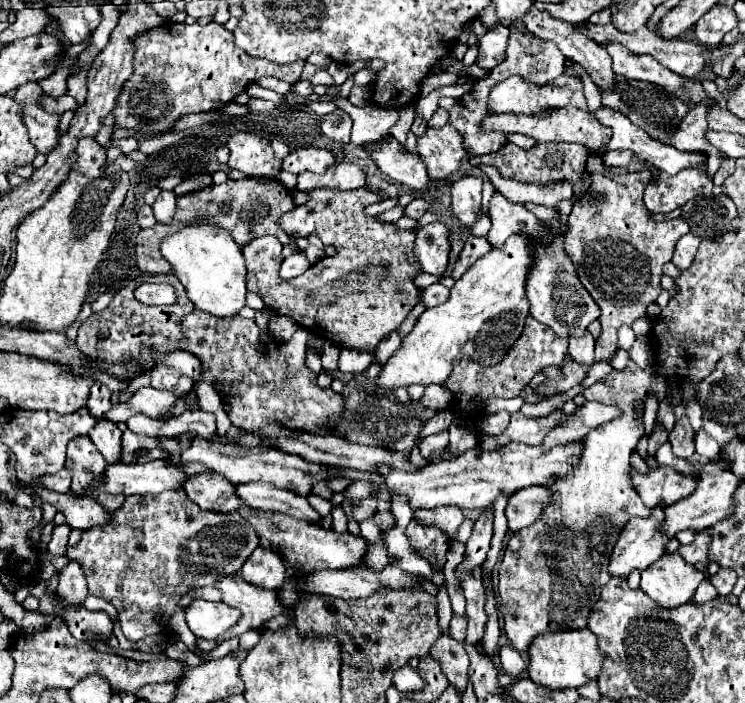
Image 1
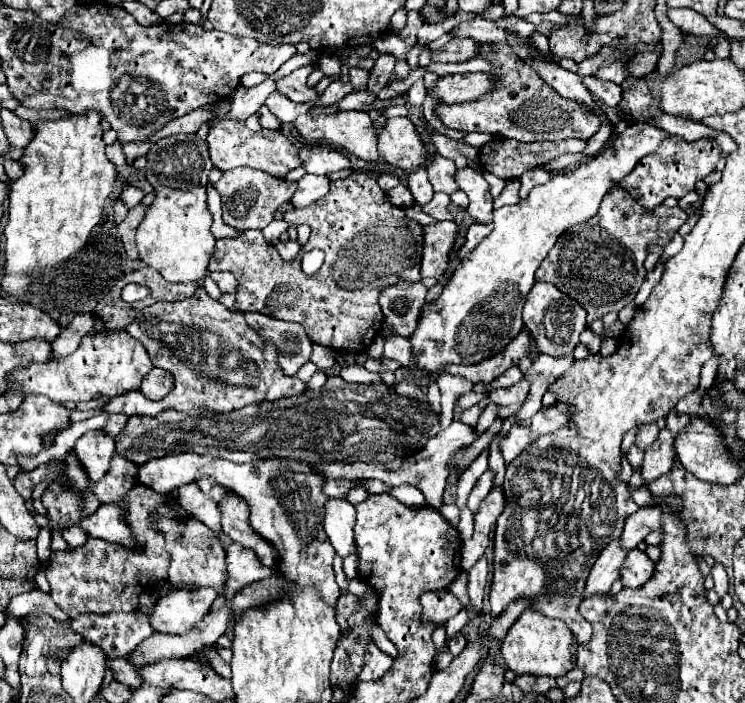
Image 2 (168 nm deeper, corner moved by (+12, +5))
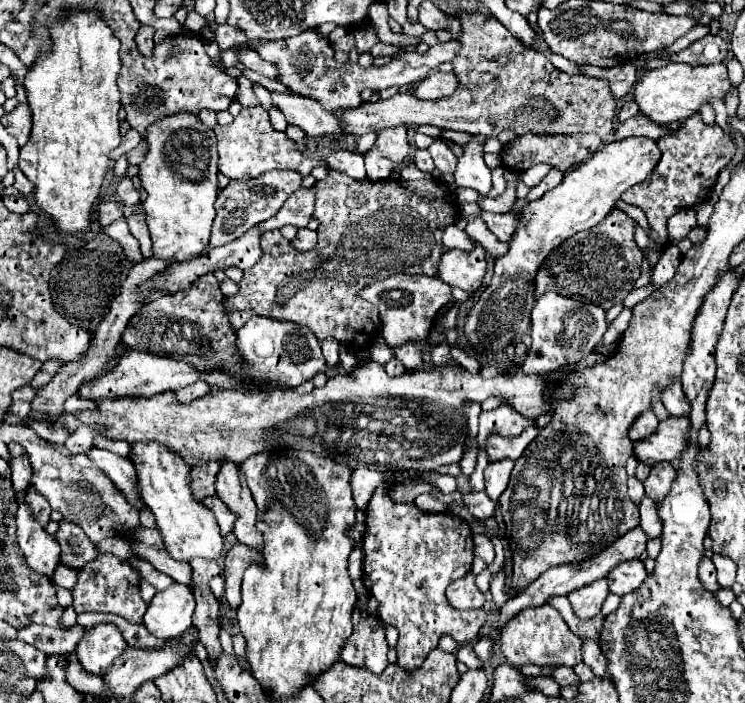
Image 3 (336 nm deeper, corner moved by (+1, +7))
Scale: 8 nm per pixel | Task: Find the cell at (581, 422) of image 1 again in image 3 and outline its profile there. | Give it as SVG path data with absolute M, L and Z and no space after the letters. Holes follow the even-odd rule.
M527 427L517 437L501 437L497 433L489 435L487 441L485 441L485 447L483 447L487 457L489 457L489 463L499 461L499 459L515 461L523 453L523 449L539 435L539 431L541 431L539 427Z

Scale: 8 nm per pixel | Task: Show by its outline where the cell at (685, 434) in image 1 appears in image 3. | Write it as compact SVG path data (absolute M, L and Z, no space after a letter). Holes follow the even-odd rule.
M653 465L651 467L651 475L647 477L645 485L645 493L653 499L653 503L659 505L659 501L663 501L663 497L669 493L671 489L671 481L675 479L675 469L669 465Z

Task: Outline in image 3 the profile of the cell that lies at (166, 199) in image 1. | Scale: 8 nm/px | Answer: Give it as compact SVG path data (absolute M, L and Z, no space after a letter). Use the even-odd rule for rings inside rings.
M123 177L123 179L119 181L119 185L117 185L117 195L119 195L119 199L121 199L123 203L127 203L127 205L137 205L137 203L141 203L139 189L133 187L131 179L125 179L125 177Z

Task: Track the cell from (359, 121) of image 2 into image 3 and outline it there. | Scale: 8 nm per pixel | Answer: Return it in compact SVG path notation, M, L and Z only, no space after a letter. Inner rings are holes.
M271 91L271 101L275 107L279 107L289 125L301 127L309 137L343 135L339 119L313 99Z

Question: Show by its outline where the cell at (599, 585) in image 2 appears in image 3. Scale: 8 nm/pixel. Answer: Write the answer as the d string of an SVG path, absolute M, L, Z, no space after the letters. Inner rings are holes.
M599 579L595 583L589 583L587 587L575 589L567 595L567 599L573 605L575 617L581 621L587 621L591 617L595 617L601 611L601 605L605 601L605 597L609 595L609 587L607 587L607 579Z

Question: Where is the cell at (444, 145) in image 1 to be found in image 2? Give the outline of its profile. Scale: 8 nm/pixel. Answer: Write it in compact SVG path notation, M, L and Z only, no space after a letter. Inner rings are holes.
M410 117L388 119L380 129L380 155L394 167L414 171L424 167L430 159L430 149L422 141Z

